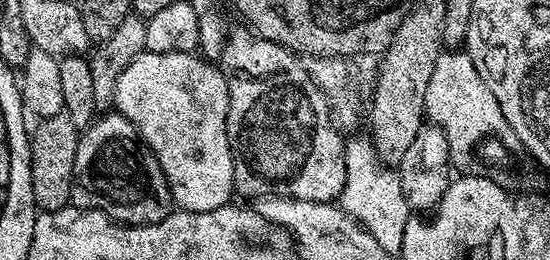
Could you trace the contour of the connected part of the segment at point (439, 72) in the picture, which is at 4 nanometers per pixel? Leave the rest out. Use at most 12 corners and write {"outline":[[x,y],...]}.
{"outline":[[464,49],[442,50],[425,114],[450,160],[468,165],[509,131]]}

